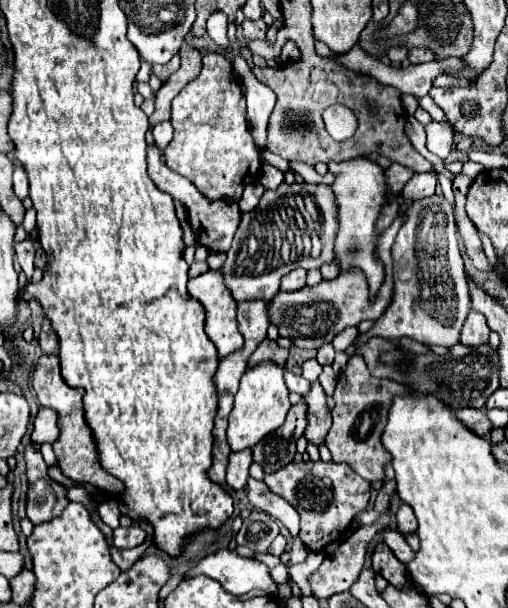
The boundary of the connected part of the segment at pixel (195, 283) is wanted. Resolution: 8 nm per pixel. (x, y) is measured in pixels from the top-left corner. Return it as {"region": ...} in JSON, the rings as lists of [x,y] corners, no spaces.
{"region":[[[209,269],[207,273],[195,277],[189,281],[189,293],[197,297],[203,307],[207,309],[207,321],[205,321],[205,333],[211,337],[211,341],[219,349],[219,357],[225,357],[243,345],[243,335],[237,329],[237,301],[233,299],[229,287],[223,281],[221,269]]]}

